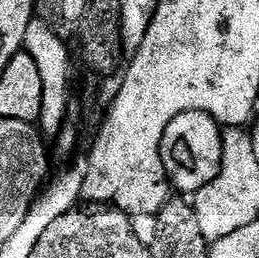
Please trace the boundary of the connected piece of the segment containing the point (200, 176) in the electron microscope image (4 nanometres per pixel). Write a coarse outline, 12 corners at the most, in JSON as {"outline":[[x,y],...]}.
{"outline":[[207,112],[172,118],[162,139],[171,185],[217,181],[222,134]]}

